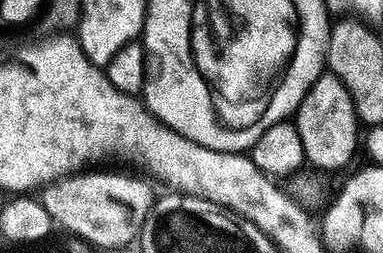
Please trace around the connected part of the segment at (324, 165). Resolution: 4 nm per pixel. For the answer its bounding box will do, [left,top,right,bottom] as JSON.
[294,72,362,171]

